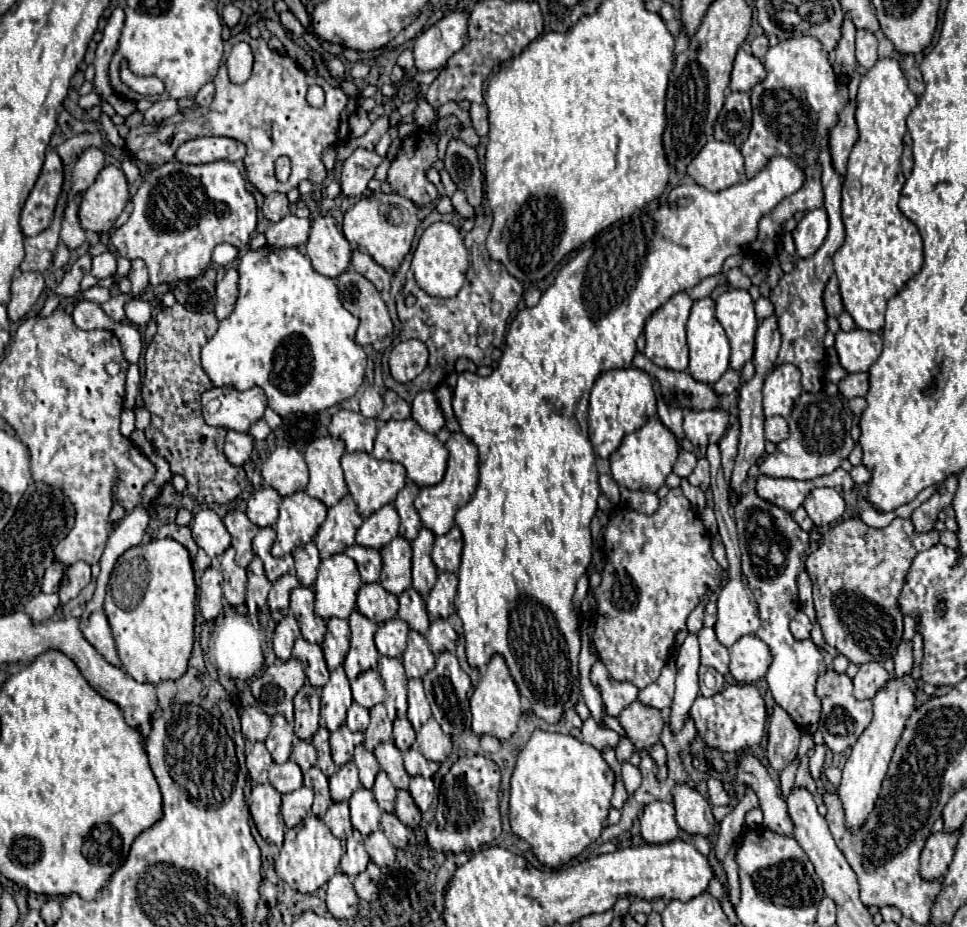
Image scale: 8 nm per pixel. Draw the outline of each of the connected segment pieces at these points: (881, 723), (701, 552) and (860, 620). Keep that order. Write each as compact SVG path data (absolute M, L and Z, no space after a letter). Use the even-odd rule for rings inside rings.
M908 675L902 679L890 679L888 685L884 689L880 689L880 693L876 693L876 697L872 699L874 701L874 719L868 725L868 729L858 737L858 741L852 745L850 757L842 771L842 781L838 785L838 797L842 801L842 807L846 813L846 827L850 833L862 831L864 823L868 821L868 815L872 813L872 809L876 805L894 747L904 731L906 719L914 711L914 701L916 701L914 693L916 693L916 681Z
M680 487L670 489L670 493L660 499L660 509L654 515L624 509L622 517L622 509L614 509L608 525L602 529L602 535L606 565L602 571L602 583L594 589L598 599L598 617L592 641L598 661L608 669L612 679L630 681L638 689L644 689L660 675L670 649L676 643L676 635L686 629L686 619L698 605L700 597L708 591L708 585L720 585L722 569L712 557L710 533L702 525L700 517L690 509Z
M896 517L884 529L872 529L860 519L846 519L820 537L820 545L806 559L812 579L816 619L830 647L854 665L886 661L896 655L902 641L902 613L896 599L904 577L920 551L940 543L940 531L916 533L910 519ZM886 611L886 627L884 625Z

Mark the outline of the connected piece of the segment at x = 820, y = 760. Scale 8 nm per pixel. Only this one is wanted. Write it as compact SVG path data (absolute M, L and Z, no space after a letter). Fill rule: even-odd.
M816 745L814 755L810 757L810 773L816 781L820 781L820 771L822 771L822 765L824 765L824 751L826 751L824 745Z

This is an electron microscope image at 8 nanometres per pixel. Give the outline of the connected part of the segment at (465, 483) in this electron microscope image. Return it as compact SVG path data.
M452 433L450 439L446 441L446 449L450 451L450 457L448 457L448 469L446 469L444 479L438 485L422 487L420 495L414 501L414 507L416 507L424 527L432 529L434 535L444 535L444 533L448 533L448 529L452 529L456 509L470 501L470 497L476 489L476 483L478 483L478 449L476 449L476 445L464 433Z

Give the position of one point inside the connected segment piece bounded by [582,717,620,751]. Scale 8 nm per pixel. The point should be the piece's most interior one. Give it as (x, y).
(592, 734)

